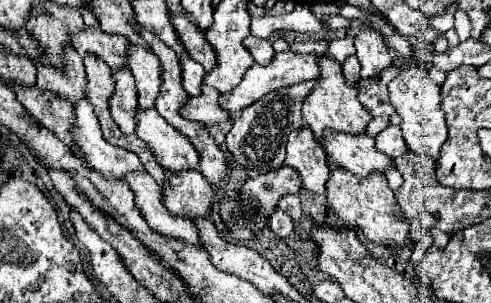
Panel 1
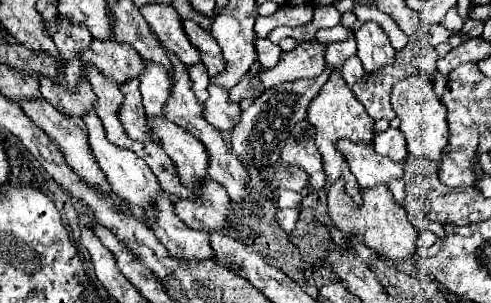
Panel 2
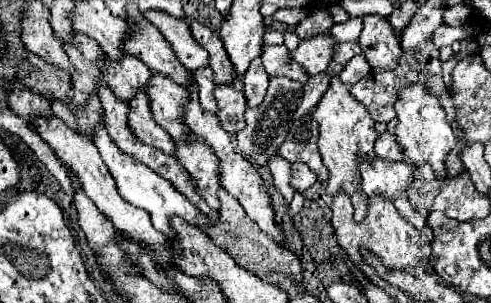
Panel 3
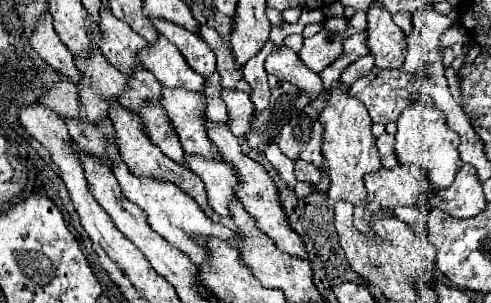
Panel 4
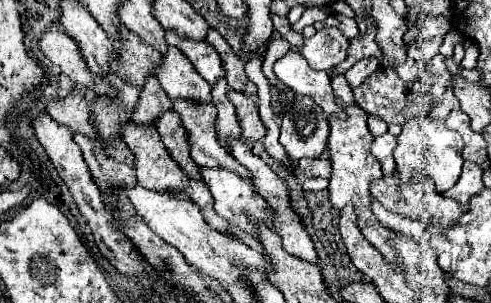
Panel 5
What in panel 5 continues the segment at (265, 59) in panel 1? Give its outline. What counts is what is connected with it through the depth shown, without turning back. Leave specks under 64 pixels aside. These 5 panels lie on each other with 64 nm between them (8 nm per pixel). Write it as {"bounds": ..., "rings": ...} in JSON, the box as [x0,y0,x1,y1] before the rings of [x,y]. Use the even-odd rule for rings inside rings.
{"bounds":[272,52,346,118],"rings":[[[286,52],[282,58],[278,58],[272,66],[274,74],[294,92],[302,96],[310,96],[324,112],[326,116],[336,114],[338,118],[344,118],[346,114],[336,108],[334,92],[328,80],[328,72],[316,72],[308,68],[308,62],[300,56],[300,52]]]}

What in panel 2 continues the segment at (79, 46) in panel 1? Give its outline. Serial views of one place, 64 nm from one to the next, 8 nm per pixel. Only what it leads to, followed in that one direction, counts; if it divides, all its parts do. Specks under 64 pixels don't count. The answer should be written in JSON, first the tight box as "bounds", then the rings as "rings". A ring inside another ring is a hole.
{"bounds":[80,40,142,84],"rings":[[[96,40],[80,52],[80,58],[88,64],[94,64],[100,72],[114,78],[116,84],[124,84],[128,78],[136,78],[142,70],[142,58],[134,52],[130,44],[120,44],[114,40]]]}

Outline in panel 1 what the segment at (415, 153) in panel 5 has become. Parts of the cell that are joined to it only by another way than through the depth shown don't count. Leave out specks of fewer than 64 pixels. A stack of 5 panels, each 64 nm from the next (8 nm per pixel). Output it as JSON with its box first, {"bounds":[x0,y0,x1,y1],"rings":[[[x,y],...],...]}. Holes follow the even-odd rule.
{"bounds":[388,64,448,160],"rings":[[[410,64],[410,66],[402,66],[398,72],[398,76],[388,84],[388,92],[390,92],[390,102],[396,108],[396,112],[402,118],[402,136],[408,144],[408,148],[412,148],[418,154],[426,154],[432,156],[434,160],[438,160],[440,156],[440,146],[444,144],[448,132],[446,132],[446,120],[444,120],[444,110],[442,110],[442,102],[440,102],[440,86],[428,76],[428,68],[420,66],[420,64]]]}

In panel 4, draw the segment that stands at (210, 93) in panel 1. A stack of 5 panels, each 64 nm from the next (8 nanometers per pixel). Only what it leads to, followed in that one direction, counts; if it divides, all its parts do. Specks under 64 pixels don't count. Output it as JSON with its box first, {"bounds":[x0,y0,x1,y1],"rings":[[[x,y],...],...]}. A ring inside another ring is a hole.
{"bounds":[222,90,254,138],"rings":[[[222,90],[222,100],[228,108],[230,132],[242,138],[244,134],[250,132],[250,122],[252,122],[252,112],[254,112],[250,96],[242,90]]]}

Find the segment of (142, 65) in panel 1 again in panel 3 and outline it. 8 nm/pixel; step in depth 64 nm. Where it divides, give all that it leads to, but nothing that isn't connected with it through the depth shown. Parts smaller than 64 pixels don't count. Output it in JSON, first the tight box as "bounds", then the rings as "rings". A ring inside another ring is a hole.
{"bounds":[146,72,192,140],"rings":[[[152,72],[152,80],[148,80],[146,94],[156,124],[160,124],[174,140],[184,140],[186,136],[192,136],[186,124],[178,120],[182,116],[184,104],[188,102],[188,92],[180,84],[168,80],[168,76]]]}

